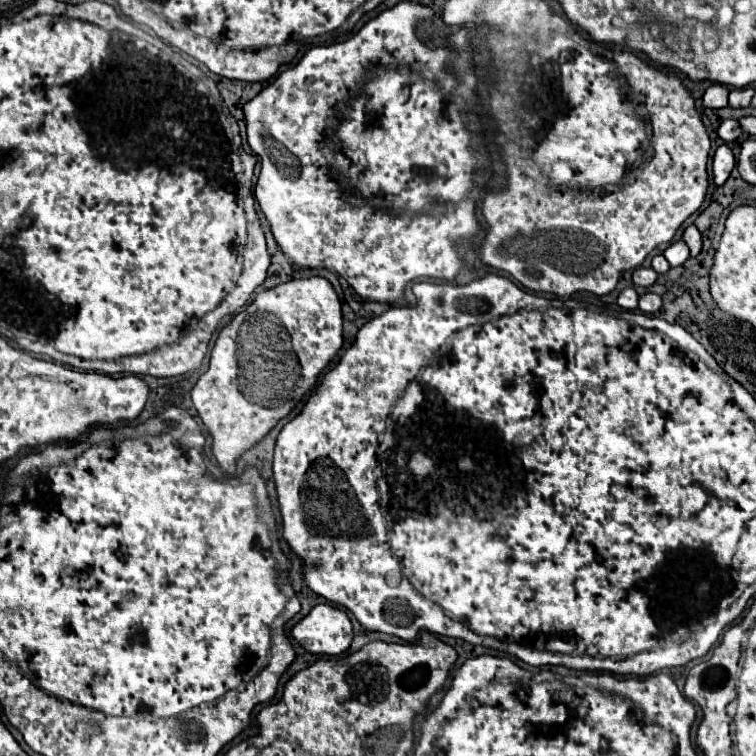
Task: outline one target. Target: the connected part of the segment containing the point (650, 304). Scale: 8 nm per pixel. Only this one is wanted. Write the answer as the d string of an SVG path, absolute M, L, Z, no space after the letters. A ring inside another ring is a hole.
M645 293L643 297L639 297L639 309L643 313L655 313L661 309L661 297L655 293Z

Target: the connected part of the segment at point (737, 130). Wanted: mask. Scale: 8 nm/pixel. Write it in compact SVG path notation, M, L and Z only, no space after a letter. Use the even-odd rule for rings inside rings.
M735 119L723 121L723 123L719 125L719 131L717 131L717 135L719 135L723 141L735 141L735 139L741 137L741 133L743 133L743 129L741 129L739 121L735 121Z

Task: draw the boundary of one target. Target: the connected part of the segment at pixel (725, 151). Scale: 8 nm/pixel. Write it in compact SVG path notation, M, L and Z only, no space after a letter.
M721 145L713 157L713 181L715 181L715 185L723 185L729 179L733 167L735 167L735 157L733 157L731 149L727 145Z

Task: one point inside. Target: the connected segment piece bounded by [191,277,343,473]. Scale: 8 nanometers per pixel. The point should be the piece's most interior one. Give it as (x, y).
(285, 338)

